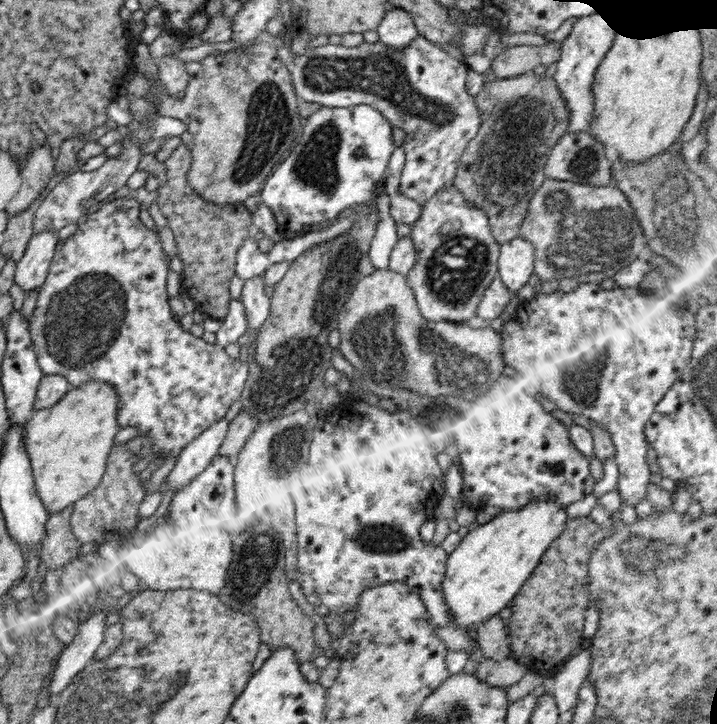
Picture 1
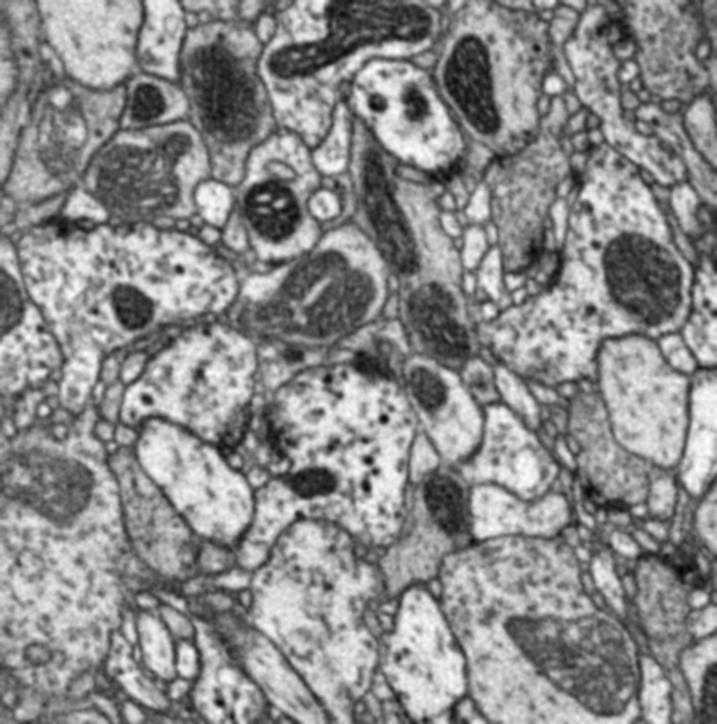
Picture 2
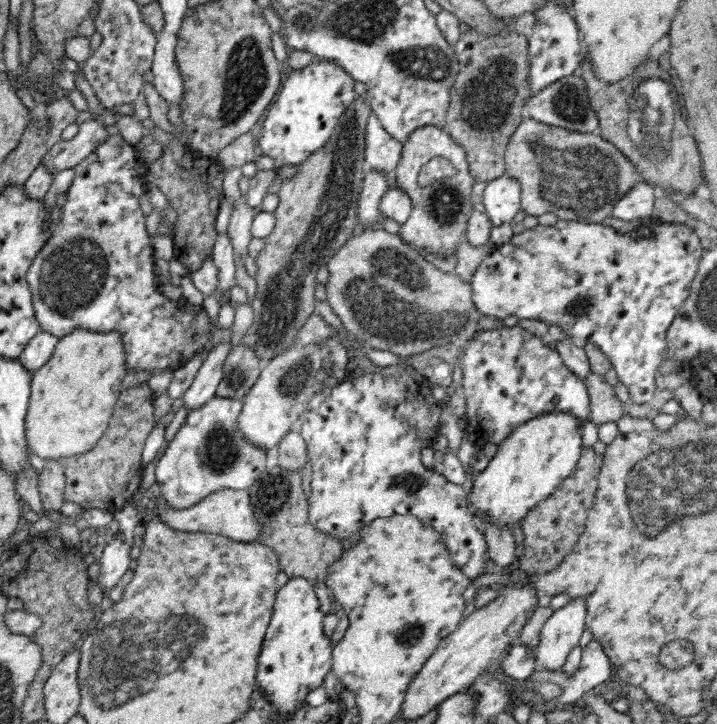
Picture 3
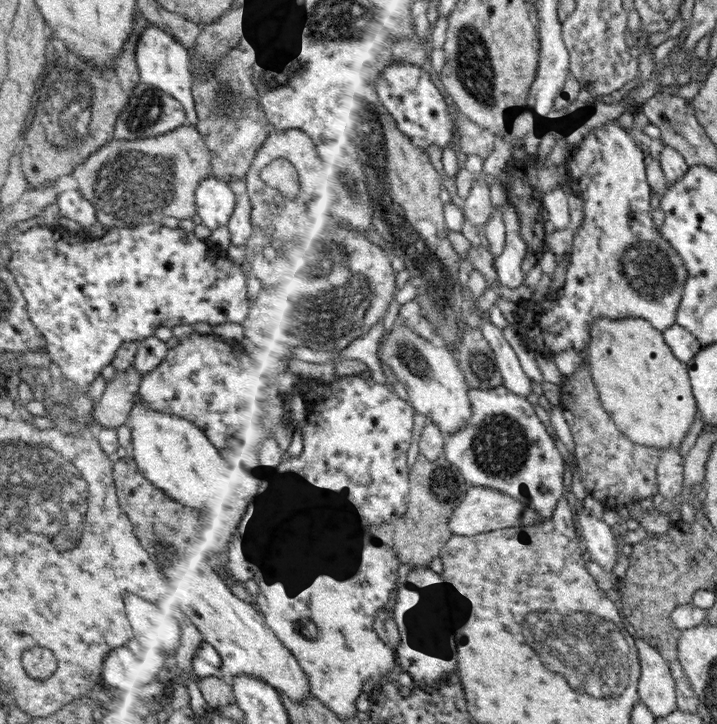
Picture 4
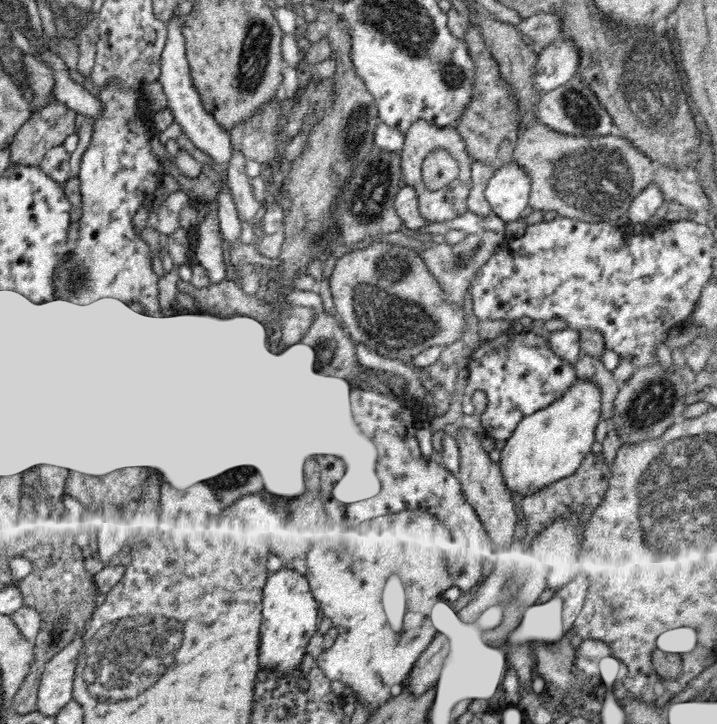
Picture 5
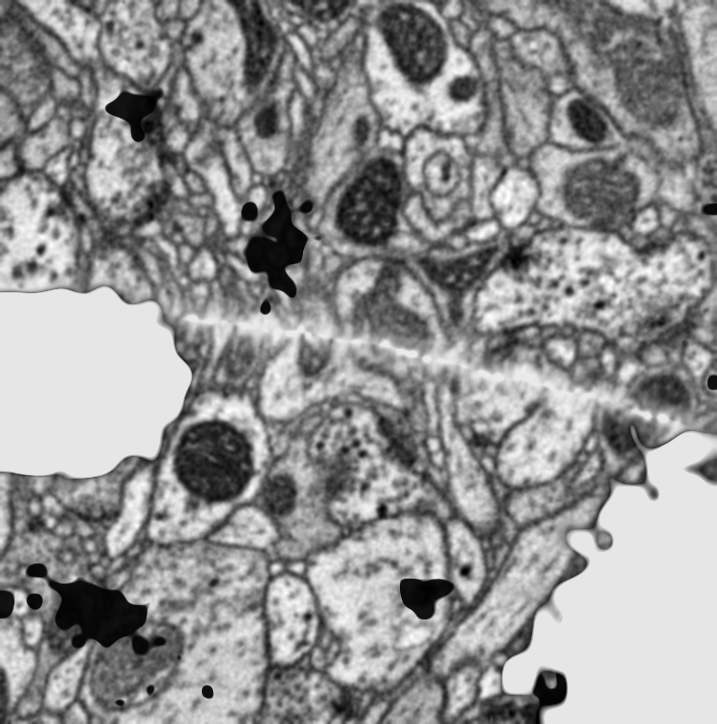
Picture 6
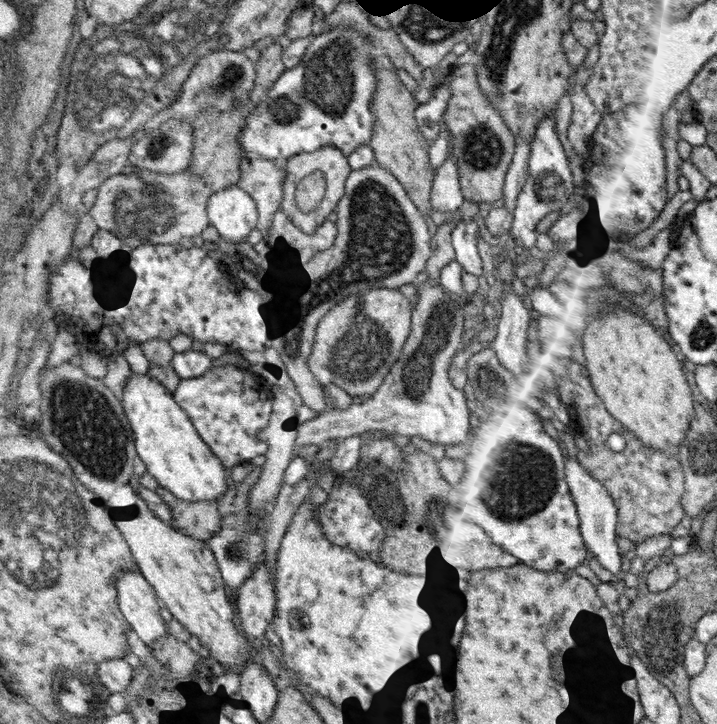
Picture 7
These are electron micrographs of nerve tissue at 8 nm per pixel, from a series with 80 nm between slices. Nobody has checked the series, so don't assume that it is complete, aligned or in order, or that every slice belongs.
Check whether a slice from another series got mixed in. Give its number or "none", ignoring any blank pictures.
none

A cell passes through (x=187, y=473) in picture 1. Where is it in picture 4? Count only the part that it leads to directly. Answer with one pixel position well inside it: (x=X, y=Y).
(x=507, y=361)

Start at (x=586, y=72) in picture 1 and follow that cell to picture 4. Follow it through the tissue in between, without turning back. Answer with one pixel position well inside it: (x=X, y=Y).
(x=165, y=63)

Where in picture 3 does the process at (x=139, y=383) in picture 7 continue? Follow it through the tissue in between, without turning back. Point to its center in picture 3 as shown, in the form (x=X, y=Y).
(x=536, y=456)

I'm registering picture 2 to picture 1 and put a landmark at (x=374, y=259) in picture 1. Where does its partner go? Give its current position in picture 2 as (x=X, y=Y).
(x=355, y=208)

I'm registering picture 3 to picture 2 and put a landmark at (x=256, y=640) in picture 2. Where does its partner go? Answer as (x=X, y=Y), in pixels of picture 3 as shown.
(x=460, y=640)

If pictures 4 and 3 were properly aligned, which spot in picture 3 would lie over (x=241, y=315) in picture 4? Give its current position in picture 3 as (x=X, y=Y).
(x=473, y=310)

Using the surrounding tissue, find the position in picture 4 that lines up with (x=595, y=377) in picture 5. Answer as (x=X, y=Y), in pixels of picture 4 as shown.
(x=127, y=382)

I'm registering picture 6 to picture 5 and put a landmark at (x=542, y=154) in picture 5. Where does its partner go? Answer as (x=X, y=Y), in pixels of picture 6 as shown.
(x=545, y=165)

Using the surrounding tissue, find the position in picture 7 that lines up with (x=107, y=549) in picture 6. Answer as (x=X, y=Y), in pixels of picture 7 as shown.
(x=621, y=573)

